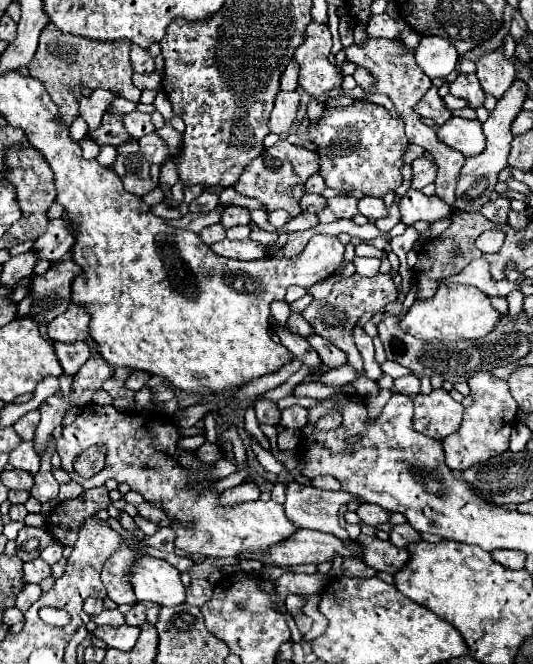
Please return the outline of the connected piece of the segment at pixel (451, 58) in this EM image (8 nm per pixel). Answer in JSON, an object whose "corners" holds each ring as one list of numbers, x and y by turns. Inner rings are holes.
{"corners":[[423,37,415,49,415,59,429,79,445,79,455,69,459,55,447,39]]}

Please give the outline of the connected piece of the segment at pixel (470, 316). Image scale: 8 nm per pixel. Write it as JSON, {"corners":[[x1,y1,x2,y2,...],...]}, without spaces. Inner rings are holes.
{"corners":[[441,285,437,293,431,299,425,299,421,303,415,303,409,313,403,317,399,327,423,341,439,339,439,341,463,341,463,339,481,339,489,335,497,321,499,321,499,311,491,305,489,297,481,293,473,285]]}

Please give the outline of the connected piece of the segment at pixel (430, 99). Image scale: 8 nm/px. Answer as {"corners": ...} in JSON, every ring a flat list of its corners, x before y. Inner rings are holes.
{"corners":[[431,87,423,99,415,105,415,111,421,115,421,117,429,117,433,119,437,125,443,125,447,119,453,117,451,109,447,109,447,105,443,103,443,99,437,95,437,89]]}

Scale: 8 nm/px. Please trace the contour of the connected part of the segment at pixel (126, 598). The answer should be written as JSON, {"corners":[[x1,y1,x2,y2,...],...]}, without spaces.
{"corners":[[127,531,127,533,133,539,135,545,129,545,127,539,121,535,119,551,113,553,101,569,101,581,107,589,107,595,117,605,135,605,137,603,137,597,133,595,133,587,129,583,129,575,131,575,131,569,133,569,133,561,137,561,139,555,147,555,145,549,149,547,133,531]]}

